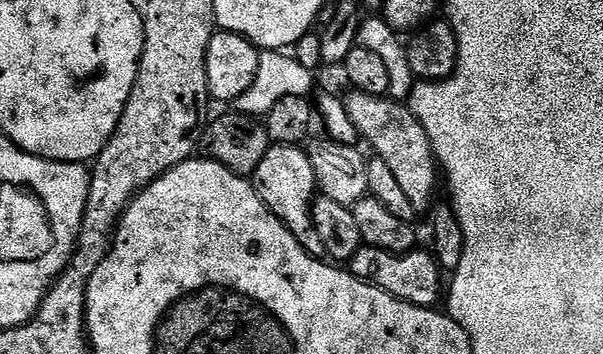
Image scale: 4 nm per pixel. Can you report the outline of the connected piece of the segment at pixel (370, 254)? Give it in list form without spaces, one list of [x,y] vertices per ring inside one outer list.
[[[362,244],[355,255],[347,262],[348,272],[361,281],[368,281],[370,285],[377,285],[387,291],[395,299],[406,301],[412,305],[436,306],[437,300],[443,297],[443,270],[437,264],[437,258],[432,252],[424,253],[421,247],[415,247],[409,253],[392,253],[383,251],[379,247]]]

